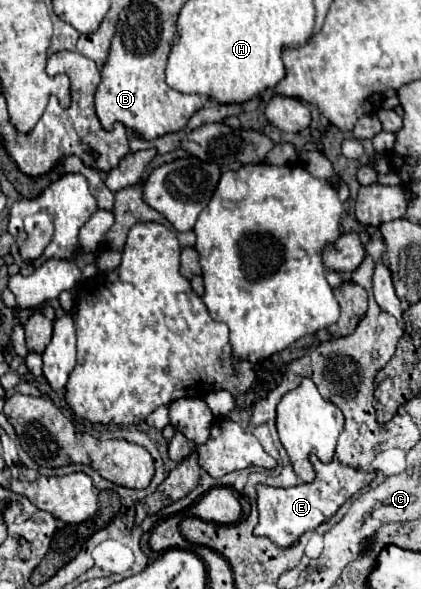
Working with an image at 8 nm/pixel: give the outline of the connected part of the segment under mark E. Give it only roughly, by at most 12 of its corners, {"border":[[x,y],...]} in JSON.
{"border":[[310,462],[310,484],[258,484],[256,536],[292,546],[318,528],[372,472]]}

